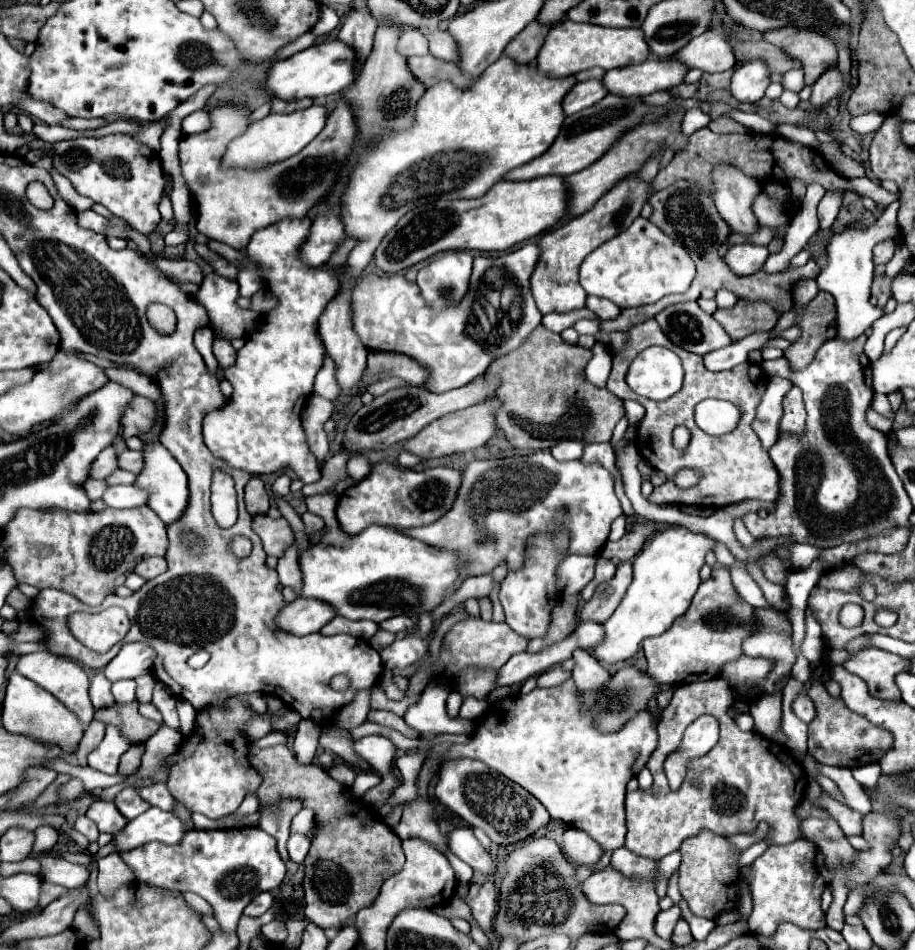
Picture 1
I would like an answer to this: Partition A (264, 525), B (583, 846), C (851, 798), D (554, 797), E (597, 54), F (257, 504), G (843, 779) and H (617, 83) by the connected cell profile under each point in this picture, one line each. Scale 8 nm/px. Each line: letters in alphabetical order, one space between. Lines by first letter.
A
B
C G
D
E
F
H

